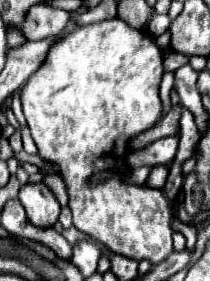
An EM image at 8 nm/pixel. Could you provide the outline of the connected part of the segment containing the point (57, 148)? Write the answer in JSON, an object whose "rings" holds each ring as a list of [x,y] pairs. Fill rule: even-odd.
{"rings":[[[107,19],[107,21],[99,21],[99,23],[93,23],[93,25],[85,25],[85,27],[77,27],[73,29],[71,33],[67,33],[65,37],[61,37],[61,41],[57,41],[51,51],[49,51],[49,57],[45,59],[45,63],[29,77],[29,81],[25,83],[23,87],[23,95],[21,95],[21,101],[23,101],[23,113],[25,113],[25,119],[27,119],[27,125],[31,129],[31,135],[33,135],[33,141],[37,145],[37,155],[41,159],[45,159],[47,163],[55,165],[55,169],[59,171],[61,179],[65,181],[67,185],[67,193],[69,193],[69,207],[71,207],[71,213],[73,213],[73,225],[93,237],[95,241],[99,241],[101,245],[105,245],[111,253],[115,255],[123,255],[127,259],[135,259],[135,261],[151,261],[153,265],[161,263],[161,259],[165,259],[165,255],[171,255],[173,253],[173,241],[171,241],[171,235],[173,235],[173,229],[171,229],[171,219],[173,219],[173,211],[171,211],[171,203],[169,199],[165,197],[165,193],[161,189],[153,189],[153,187],[139,187],[139,185],[133,185],[133,183],[127,183],[123,181],[123,175],[125,175],[125,169],[127,169],[127,155],[131,149],[127,149],[127,143],[133,139],[133,135],[137,137],[141,131],[147,131],[151,127],[157,125],[157,121],[163,117],[163,103],[161,103],[161,97],[159,97],[159,85],[161,85],[161,77],[163,77],[163,51],[155,45],[155,39],[147,33],[147,31],[139,31],[139,29],[133,29],[129,27],[127,23],[123,23],[121,19]],[[101,171],[113,171],[111,177],[103,179],[103,181],[97,181],[93,183],[91,177],[101,173]]]}

